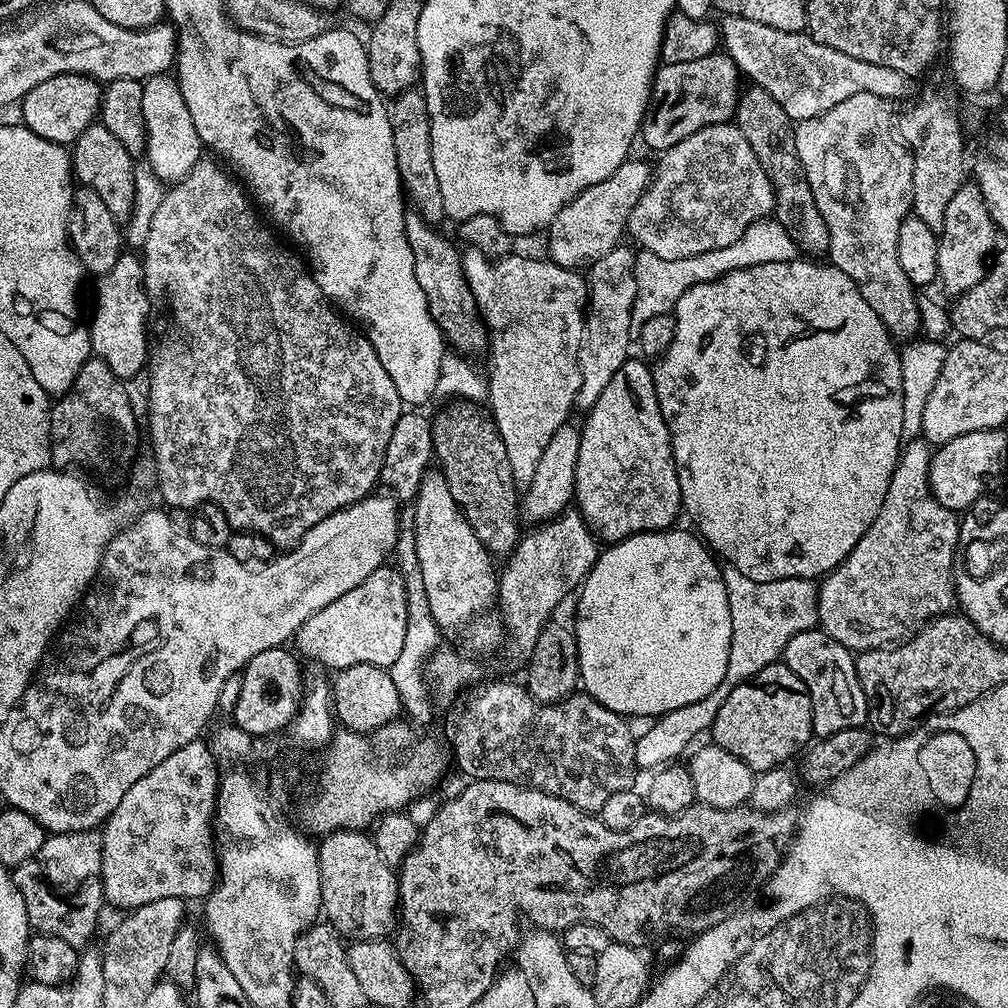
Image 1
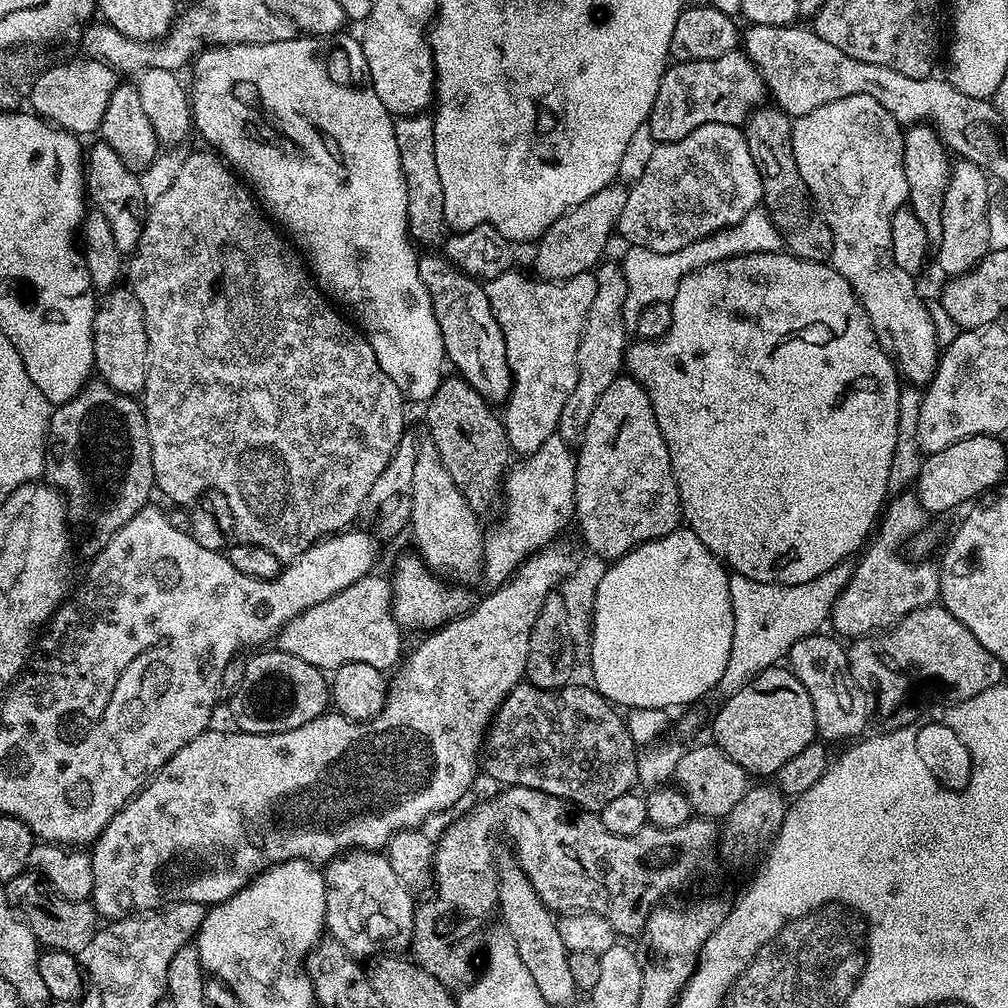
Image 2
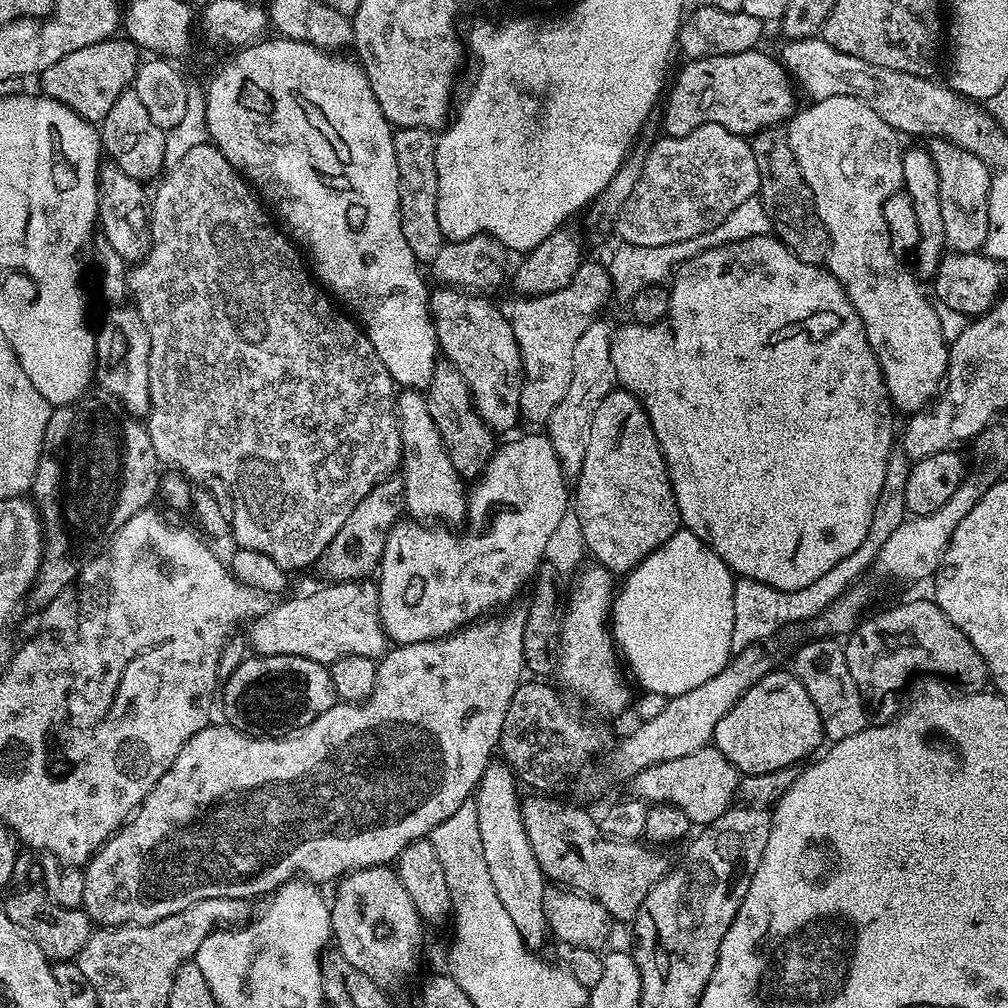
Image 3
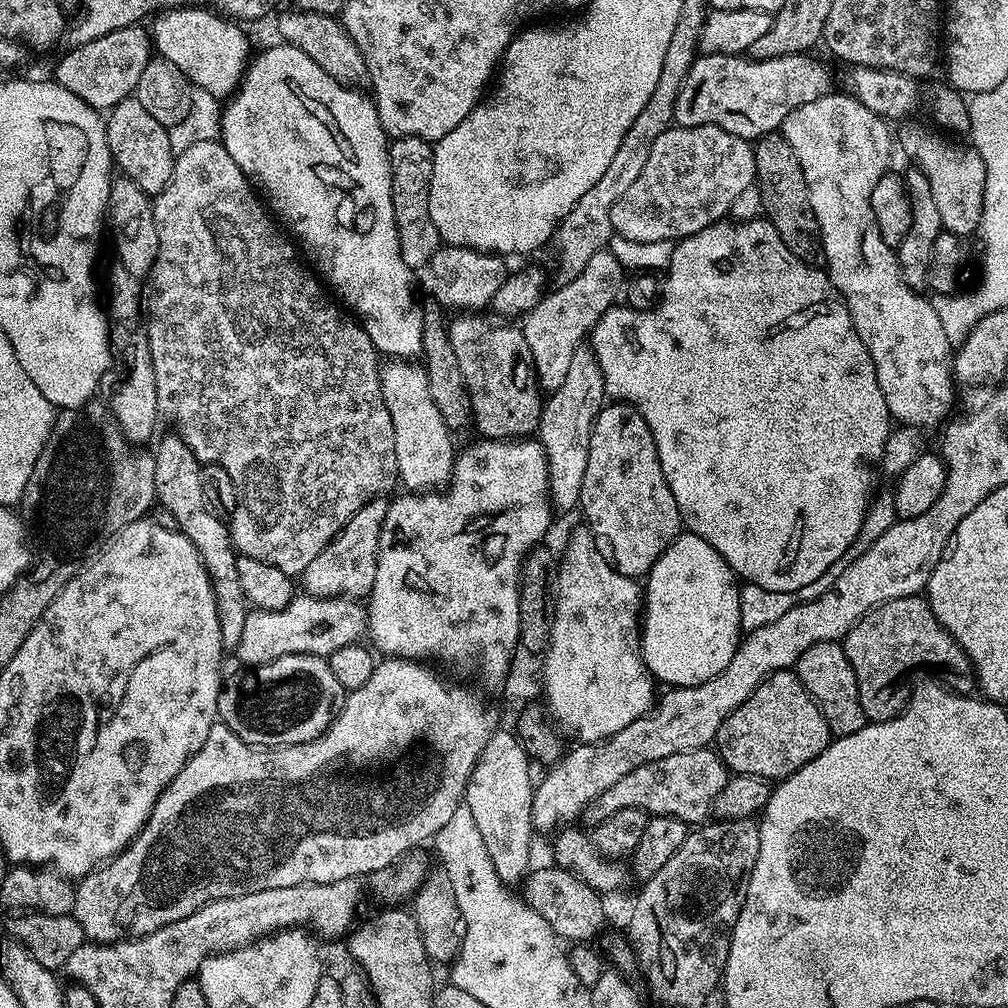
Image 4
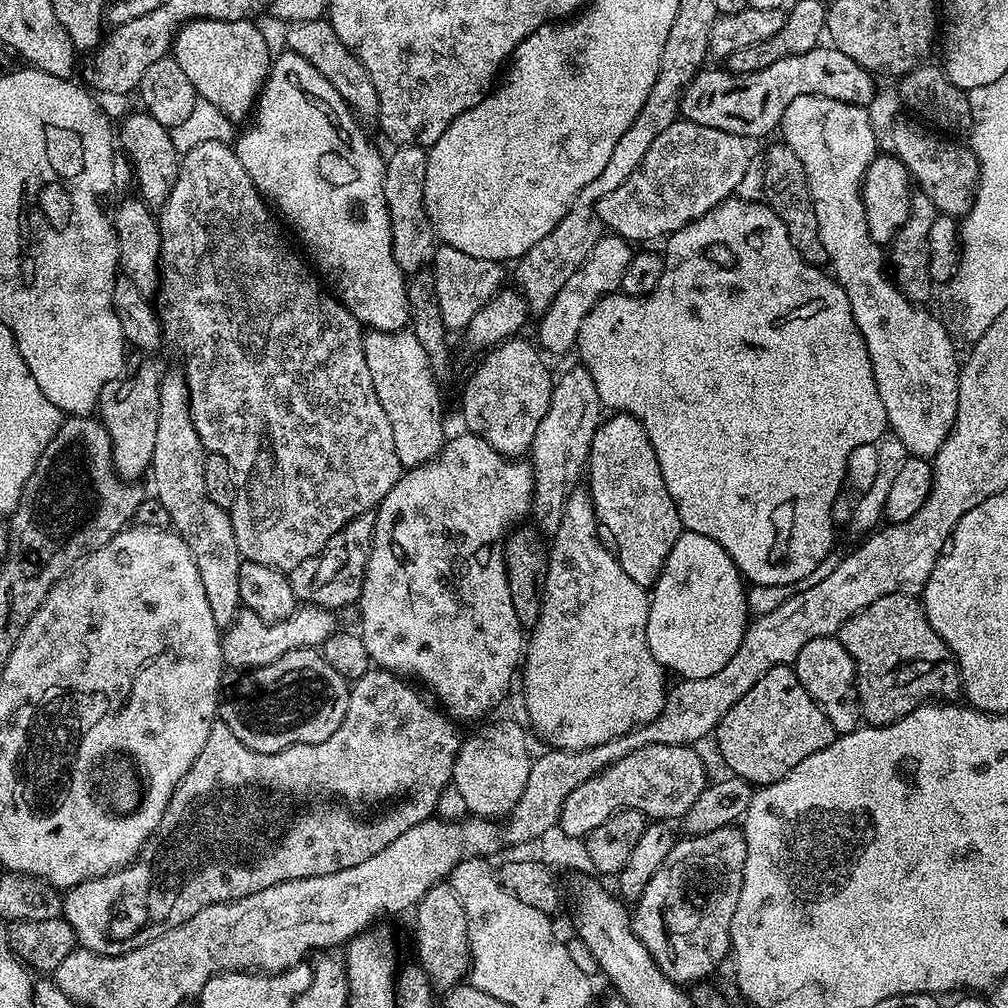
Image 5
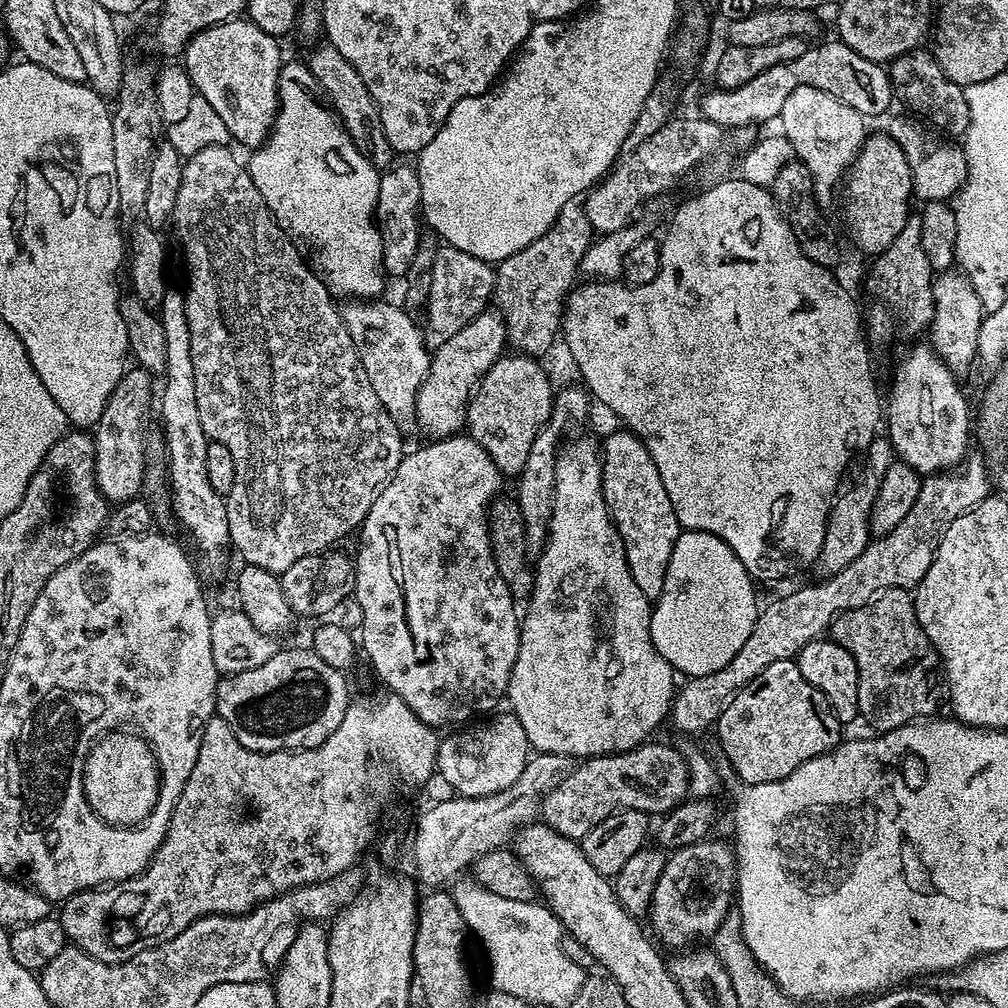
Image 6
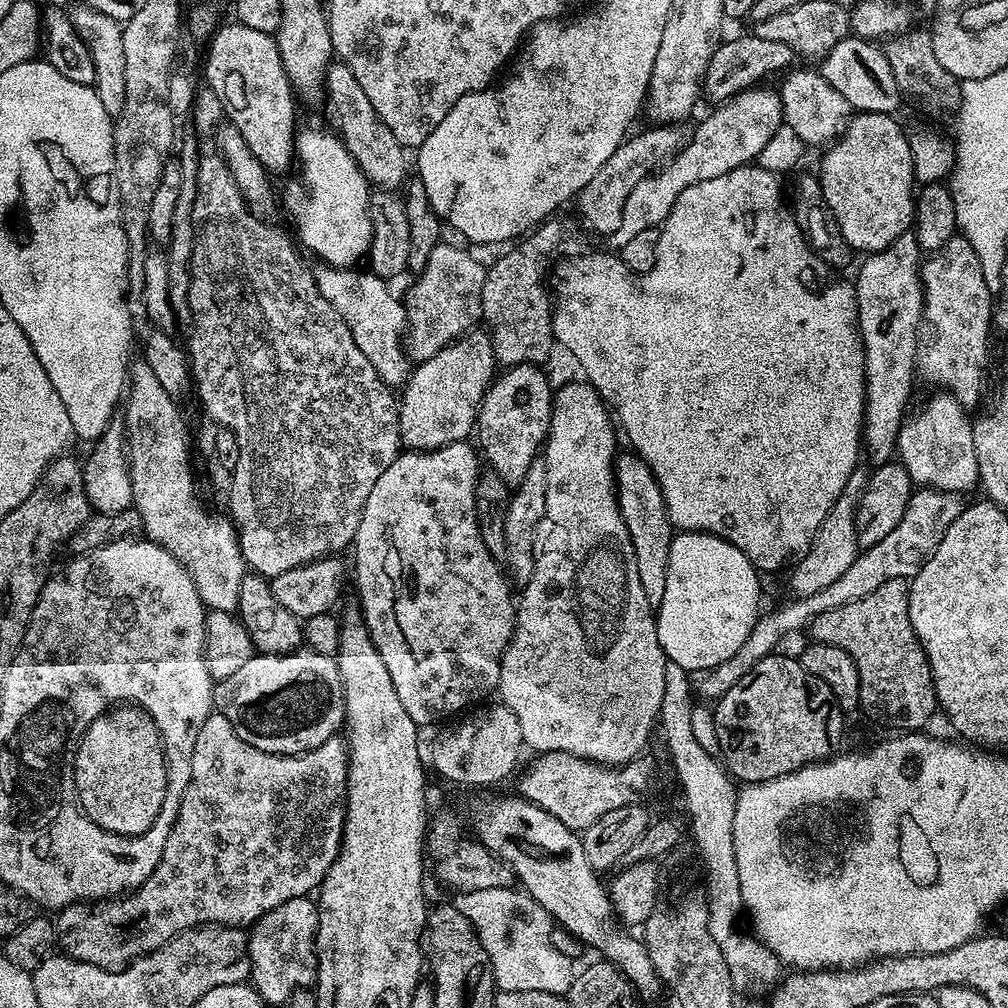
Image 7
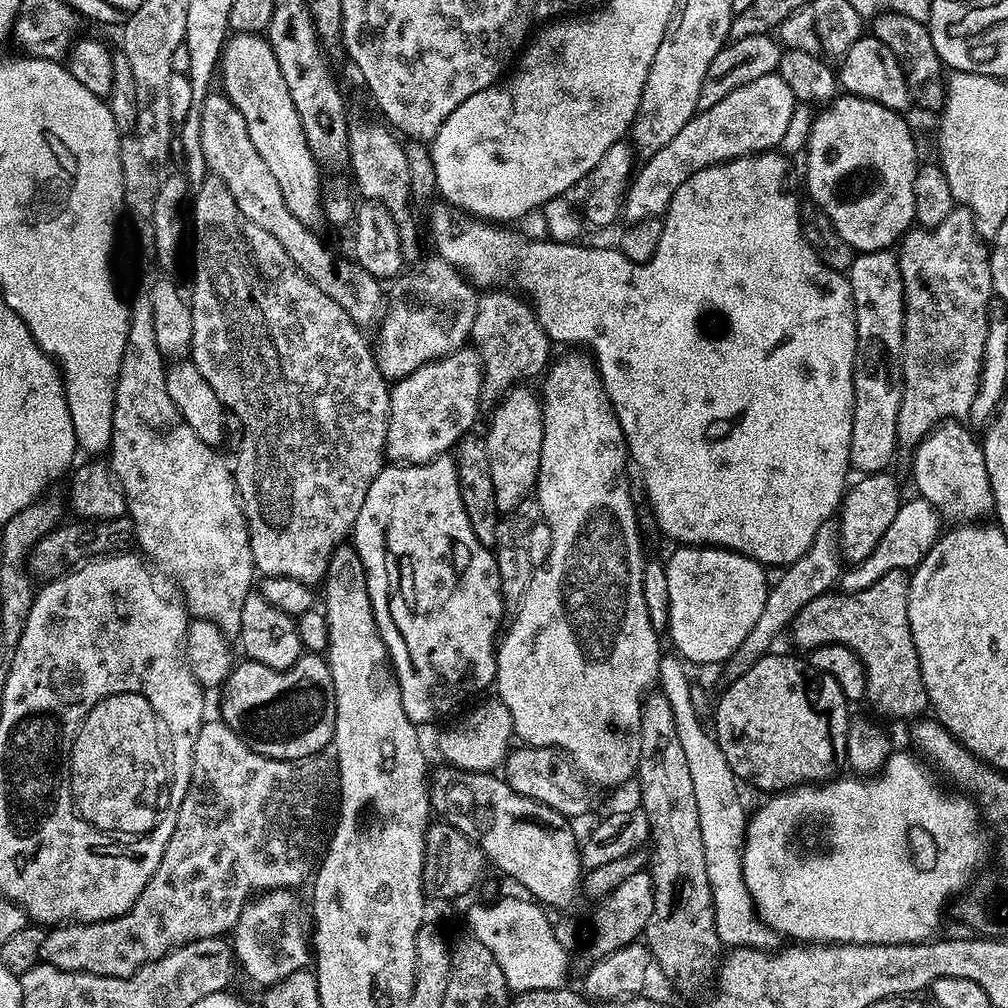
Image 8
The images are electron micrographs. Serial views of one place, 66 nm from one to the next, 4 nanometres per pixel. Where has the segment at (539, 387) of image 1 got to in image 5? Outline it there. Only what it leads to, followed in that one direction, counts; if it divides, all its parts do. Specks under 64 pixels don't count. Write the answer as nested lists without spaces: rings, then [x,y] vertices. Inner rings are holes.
[[[605,234],[600,237],[594,250],[590,250],[590,258],[586,258],[586,262],[582,262],[582,266],[578,266],[578,270],[570,274],[566,286],[558,290],[554,302],[550,302],[550,306],[539,317],[538,344],[541,349],[549,348],[552,352],[575,349],[578,330],[582,328],[586,314],[599,302],[601,296],[611,296],[612,293],[620,291],[622,274],[626,274],[626,266],[630,266],[633,251],[633,245],[620,236]]]

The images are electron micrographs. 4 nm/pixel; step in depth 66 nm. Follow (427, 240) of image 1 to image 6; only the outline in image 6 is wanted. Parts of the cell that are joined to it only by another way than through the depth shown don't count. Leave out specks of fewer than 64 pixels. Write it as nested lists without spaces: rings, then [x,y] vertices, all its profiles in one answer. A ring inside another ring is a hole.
[[[523,354],[501,356],[480,379],[468,403],[467,435],[490,454],[494,466],[505,477],[519,477],[526,458],[530,458],[534,438],[538,438],[552,416],[554,387],[540,364],[543,363],[539,359]]]

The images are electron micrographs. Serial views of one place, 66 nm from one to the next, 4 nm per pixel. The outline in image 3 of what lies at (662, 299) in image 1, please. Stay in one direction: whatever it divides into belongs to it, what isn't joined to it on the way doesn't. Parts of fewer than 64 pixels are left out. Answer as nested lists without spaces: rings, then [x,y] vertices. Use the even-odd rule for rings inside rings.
[[[759,195],[746,198],[735,210],[730,210],[726,218],[718,226],[714,226],[706,234],[690,238],[686,242],[670,242],[666,246],[634,246],[633,244],[617,243],[612,252],[612,261],[607,261],[608,273],[612,275],[612,287],[615,299],[630,302],[640,290],[655,284],[664,286],[676,274],[676,269],[690,258],[702,254],[707,248],[717,248],[723,244],[733,244],[746,238],[766,236],[772,232],[772,223],[766,214],[764,204]]]

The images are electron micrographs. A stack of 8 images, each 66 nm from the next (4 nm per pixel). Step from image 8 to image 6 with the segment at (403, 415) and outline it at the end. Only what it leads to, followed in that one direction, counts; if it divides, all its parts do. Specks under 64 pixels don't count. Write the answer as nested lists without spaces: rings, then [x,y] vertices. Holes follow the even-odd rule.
[[[485,310],[475,316],[454,338],[446,338],[440,348],[431,353],[432,364],[418,390],[416,422],[419,431],[429,432],[429,437],[443,438],[457,435],[468,419],[468,403],[485,374],[505,355],[509,347],[508,331],[504,319],[495,310]]]

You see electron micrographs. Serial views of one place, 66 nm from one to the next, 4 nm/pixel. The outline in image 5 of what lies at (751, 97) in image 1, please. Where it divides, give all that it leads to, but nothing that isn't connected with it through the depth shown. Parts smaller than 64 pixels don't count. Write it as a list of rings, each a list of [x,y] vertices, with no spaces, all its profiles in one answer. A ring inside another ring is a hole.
[[[777,142],[769,146],[768,161],[763,161],[762,167],[764,170],[763,203],[772,208],[774,214],[778,214],[778,218],[782,218],[790,234],[790,242],[794,242],[794,250],[798,250],[798,254],[802,254],[802,258],[808,264],[827,265],[826,246],[822,246],[822,238],[818,234],[818,218],[814,214],[802,158],[798,158],[798,154],[794,154],[794,150],[790,150],[788,144]]]

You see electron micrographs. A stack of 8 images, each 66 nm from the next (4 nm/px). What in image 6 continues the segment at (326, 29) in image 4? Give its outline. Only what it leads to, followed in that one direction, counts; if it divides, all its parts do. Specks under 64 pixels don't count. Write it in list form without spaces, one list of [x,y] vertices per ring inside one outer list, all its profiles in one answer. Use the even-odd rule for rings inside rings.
[[[327,42],[321,44],[321,48],[314,49],[306,57],[308,68],[314,74],[318,86],[328,103],[332,105],[332,109],[340,115],[340,120],[346,126],[354,146],[358,146],[358,150],[362,150],[362,154],[369,157],[373,164],[391,165],[394,153],[386,138],[386,130],[382,130],[382,114],[378,114],[378,106],[374,98],[370,98],[370,90],[366,90],[366,82],[362,82],[358,70],[354,70],[354,66],[350,66],[350,62],[346,62],[346,58],[342,58],[342,54],[338,54],[338,50],[334,50],[332,44]]]

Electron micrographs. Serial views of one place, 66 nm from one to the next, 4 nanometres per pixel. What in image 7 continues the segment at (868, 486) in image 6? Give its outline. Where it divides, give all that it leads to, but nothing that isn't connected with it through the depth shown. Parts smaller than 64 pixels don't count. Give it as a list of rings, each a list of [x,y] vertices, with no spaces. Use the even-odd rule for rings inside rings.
[[[857,466],[850,474],[842,494],[830,506],[826,518],[822,518],[822,526],[810,546],[810,550],[791,569],[788,584],[792,587],[791,595],[799,598],[818,594],[818,590],[826,590],[826,586],[831,586],[833,582],[838,582],[850,566],[854,566],[857,556],[862,549],[860,539],[856,533],[856,511],[860,509],[860,499],[864,496],[864,490],[868,487],[869,473],[863,472],[863,467]]]

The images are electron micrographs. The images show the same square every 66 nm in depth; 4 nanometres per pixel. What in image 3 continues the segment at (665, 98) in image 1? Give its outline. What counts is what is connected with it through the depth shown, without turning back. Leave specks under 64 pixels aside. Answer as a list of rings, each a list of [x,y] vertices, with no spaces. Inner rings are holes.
[[[760,51],[688,60],[666,92],[663,135],[685,136],[698,126],[717,124],[726,126],[726,130],[734,134],[751,138],[763,128],[783,125],[798,108],[794,81],[779,59],[772,57],[771,60]]]

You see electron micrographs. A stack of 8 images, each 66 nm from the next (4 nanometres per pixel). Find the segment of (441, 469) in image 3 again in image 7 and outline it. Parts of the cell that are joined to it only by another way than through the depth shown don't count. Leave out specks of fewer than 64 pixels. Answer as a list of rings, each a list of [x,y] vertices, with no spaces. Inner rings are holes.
[[[320,262],[312,268],[312,277],[322,294],[322,298],[326,298],[326,302],[330,302],[330,306],[334,306],[334,310],[342,318],[342,322],[346,322],[358,350],[362,350],[362,354],[366,354],[366,358],[370,358],[370,366],[374,366],[378,378],[382,378],[382,382],[389,388],[399,389],[408,383],[410,375],[410,357],[406,351],[405,340],[408,314],[404,310],[401,297],[395,296],[388,289],[390,287],[389,281],[383,280],[381,276],[376,276],[370,270],[356,271],[360,270],[353,270],[352,268],[333,269],[329,264]]]

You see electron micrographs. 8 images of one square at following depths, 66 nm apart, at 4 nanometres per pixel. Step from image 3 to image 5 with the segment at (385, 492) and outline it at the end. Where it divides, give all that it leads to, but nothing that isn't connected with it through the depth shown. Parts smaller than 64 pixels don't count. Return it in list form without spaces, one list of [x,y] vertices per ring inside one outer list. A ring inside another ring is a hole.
[[[375,511],[363,512],[338,534],[334,534],[334,538],[326,542],[323,552],[306,558],[306,562],[298,562],[298,566],[287,573],[290,590],[294,590],[301,605],[313,604],[315,608],[341,610],[347,604],[355,605],[359,601],[375,525]]]

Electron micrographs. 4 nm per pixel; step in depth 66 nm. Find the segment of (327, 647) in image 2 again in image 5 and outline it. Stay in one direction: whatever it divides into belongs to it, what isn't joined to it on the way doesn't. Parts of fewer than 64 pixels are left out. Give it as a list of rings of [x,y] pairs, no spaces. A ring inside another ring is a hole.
[[[313,604],[297,607],[290,618],[267,624],[254,610],[241,607],[231,625],[223,629],[220,638],[220,654],[224,657],[229,669],[251,670],[261,668],[286,654],[299,648],[319,649],[338,630],[337,613],[326,608],[315,608]]]

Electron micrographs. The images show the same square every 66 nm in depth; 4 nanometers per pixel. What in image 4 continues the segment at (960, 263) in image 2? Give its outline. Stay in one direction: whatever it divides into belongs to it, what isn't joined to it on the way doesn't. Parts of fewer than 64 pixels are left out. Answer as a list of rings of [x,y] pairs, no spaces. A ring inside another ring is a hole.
[[[904,122],[899,125],[900,128],[900,140],[898,136],[898,148],[905,152],[908,156],[913,156],[915,167],[922,170],[922,174],[926,174],[926,179],[930,182],[930,190],[934,194],[934,203],[938,205],[938,214],[942,218],[942,229],[946,232],[952,232],[955,236],[961,238],[968,238],[968,235],[975,233],[980,227],[980,219],[982,218],[982,206],[984,205],[984,191],[986,190],[986,166],[982,162],[982,158],[976,153],[976,149],[969,146],[967,143],[955,144],[955,139],[949,138],[947,135],[941,134],[935,127],[924,124],[908,124],[912,122]]]

